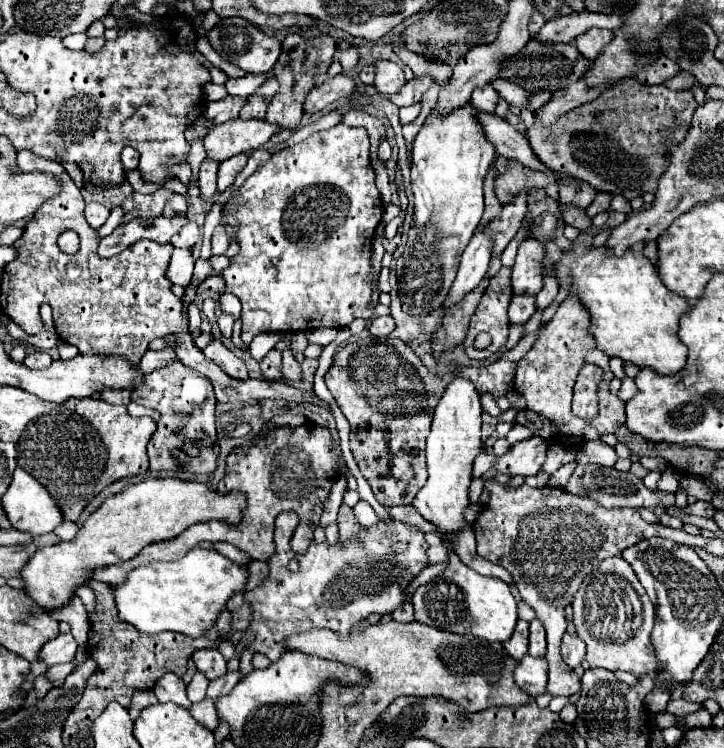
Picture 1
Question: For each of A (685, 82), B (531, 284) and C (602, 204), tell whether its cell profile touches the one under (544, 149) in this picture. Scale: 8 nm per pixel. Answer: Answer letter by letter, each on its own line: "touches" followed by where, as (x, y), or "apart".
A: touches (676, 89)
B: apart
C: touches (606, 192)

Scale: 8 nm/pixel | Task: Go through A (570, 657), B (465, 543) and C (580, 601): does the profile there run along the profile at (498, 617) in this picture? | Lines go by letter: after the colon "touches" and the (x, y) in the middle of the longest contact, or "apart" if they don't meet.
A: apart
B: touches (475, 569)
C: apart

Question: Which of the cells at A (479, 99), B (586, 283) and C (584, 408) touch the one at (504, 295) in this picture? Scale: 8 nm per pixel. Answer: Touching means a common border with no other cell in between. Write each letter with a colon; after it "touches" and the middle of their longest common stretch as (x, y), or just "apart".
A: apart
B: apart
C: apart

